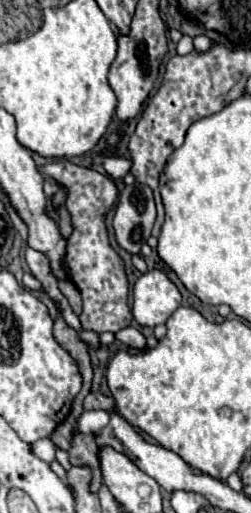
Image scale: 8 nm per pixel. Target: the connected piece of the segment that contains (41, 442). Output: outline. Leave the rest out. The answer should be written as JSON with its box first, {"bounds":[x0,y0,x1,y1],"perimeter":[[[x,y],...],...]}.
{"bounds":[31,438,55,462],"perimeter":[[[39,438],[39,440],[33,442],[31,446],[33,446],[33,452],[35,452],[41,460],[45,460],[45,462],[51,462],[51,460],[55,458],[55,444],[53,444],[51,438]]]}

